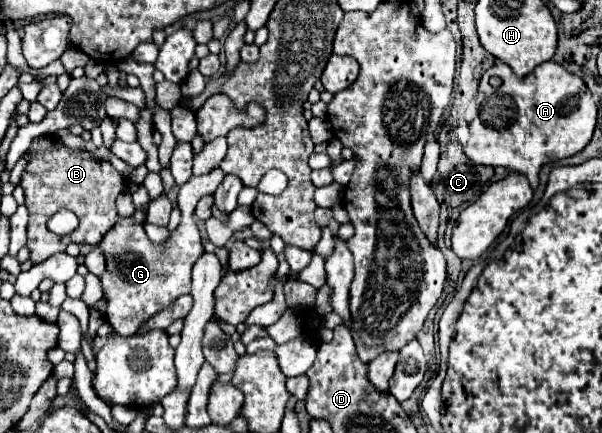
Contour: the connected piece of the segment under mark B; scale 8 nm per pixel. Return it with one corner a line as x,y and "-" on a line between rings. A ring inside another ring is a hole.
36,138
30,146
30,152
34,152
32,160
28,162
20,180
20,186
26,192
26,208
30,212
28,244
26,244
30,250
30,260
34,264
44,262
48,256
56,252
64,252
70,242
80,242
80,244
100,242
104,234
118,220
116,198
124,190
124,178
114,170
112,164
108,162
100,164
82,150
72,150
58,140
-
62,208
72,210
80,220
78,228
68,236
58,236
50,232
46,226
52,214
56,214

